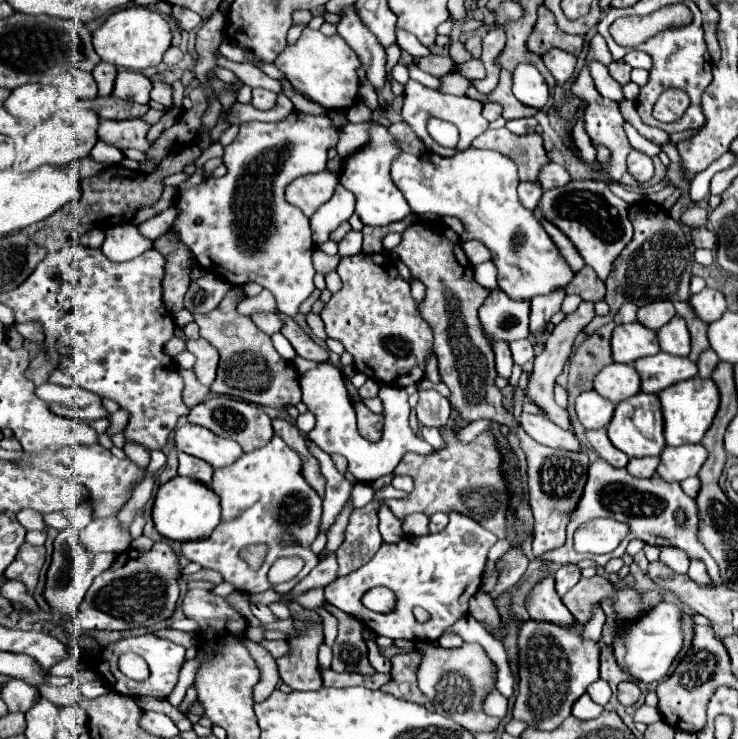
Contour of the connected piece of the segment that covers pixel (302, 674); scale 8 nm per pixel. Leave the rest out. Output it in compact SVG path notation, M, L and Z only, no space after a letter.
M294 620L294 626L298 628L298 632L294 638L290 638L290 652L276 660L280 678L292 690L318 690L322 686L322 676L318 672L318 646L324 640L322 624L318 624L314 620Z

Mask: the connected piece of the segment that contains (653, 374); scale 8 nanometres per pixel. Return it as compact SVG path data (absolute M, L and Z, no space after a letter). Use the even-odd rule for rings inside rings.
M658 352L654 356L644 356L642 360L634 362L634 368L642 376L642 392L650 394L658 394L664 388L694 378L698 374L698 368L692 360L664 352Z

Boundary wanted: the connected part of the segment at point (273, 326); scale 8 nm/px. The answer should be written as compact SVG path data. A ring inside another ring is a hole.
M252 314L250 318L266 334L280 332L280 328L282 328L282 320L276 314Z

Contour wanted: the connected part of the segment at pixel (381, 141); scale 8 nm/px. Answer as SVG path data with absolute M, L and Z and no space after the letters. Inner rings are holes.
M374 122L372 132L370 132L370 142L354 154L354 160L350 158L348 162L344 162L344 170L340 174L340 184L344 184L344 188L348 188L356 194L356 214L368 226L388 226L410 214L410 206L406 204L402 192L396 188L396 184L390 178L390 164L398 154L402 154L402 150L396 146L392 134L386 130L386 126ZM366 220L376 220L378 224L366 222Z

